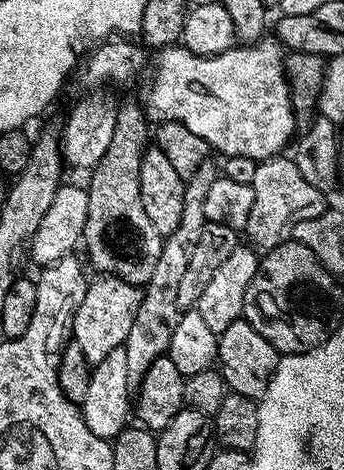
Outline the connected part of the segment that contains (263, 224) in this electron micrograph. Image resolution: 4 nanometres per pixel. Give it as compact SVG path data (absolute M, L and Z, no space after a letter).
M289 157L260 160L255 169L252 185L255 205L251 205L251 217L247 217L244 234L249 235L248 242L261 253L275 249L280 243L286 242L292 236L295 225L299 225L299 221L319 217L319 213L327 209L326 192L315 189L315 185L309 184Z

